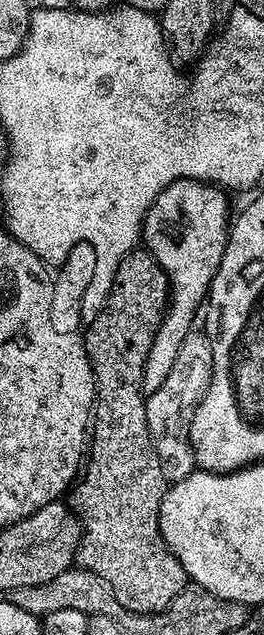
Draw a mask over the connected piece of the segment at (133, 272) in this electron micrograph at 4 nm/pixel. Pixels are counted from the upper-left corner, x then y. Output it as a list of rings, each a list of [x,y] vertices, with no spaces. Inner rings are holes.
[[[141,246],[128,252],[123,262],[119,262],[119,270],[105,298],[105,305],[94,320],[88,321],[86,328],[89,329],[83,332],[85,349],[89,361],[93,363],[93,378],[97,381],[97,398],[85,481],[83,476],[71,492],[71,508],[79,517],[81,527],[75,555],[76,567],[86,568],[107,578],[107,582],[111,582],[115,598],[127,611],[150,614],[164,612],[170,602],[187,587],[183,566],[165,544],[159,530],[159,506],[165,497],[167,482],[163,478],[161,463],[149,437],[145,413],[146,393],[141,391],[147,350],[151,350],[151,342],[155,342],[155,330],[159,330],[168,302],[169,280],[157,259]]]

